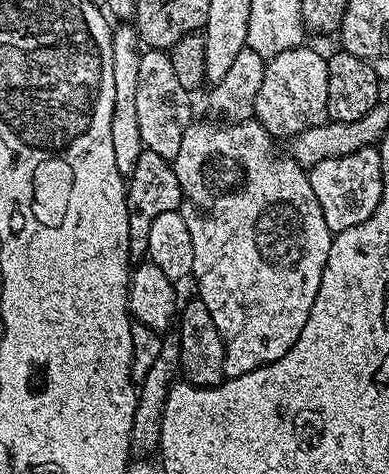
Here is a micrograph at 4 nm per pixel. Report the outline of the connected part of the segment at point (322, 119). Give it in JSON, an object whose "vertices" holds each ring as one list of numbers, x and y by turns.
{"vertices":[[302,44,289,51,268,59,265,64,263,88,253,109,256,121,263,124,268,134,274,139,292,140,305,129,323,125,329,118,327,112,327,72,329,63,326,55,312,50,309,44]]}

